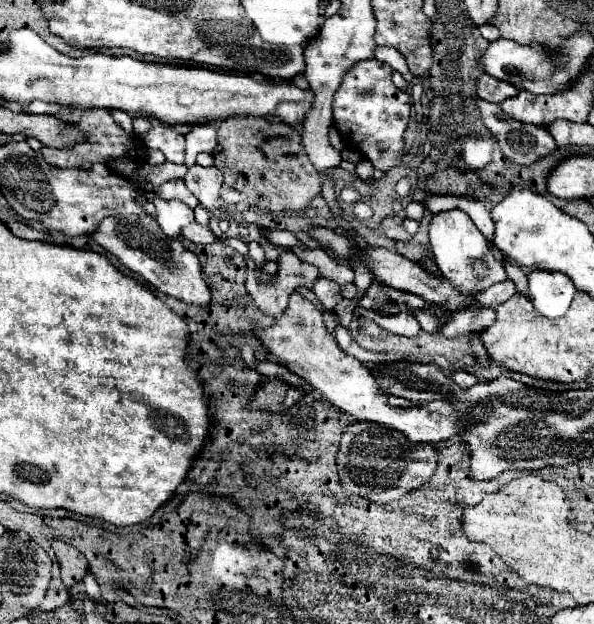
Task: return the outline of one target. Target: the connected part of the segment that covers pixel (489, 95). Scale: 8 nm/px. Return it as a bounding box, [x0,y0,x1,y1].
[477,75,515,105]

